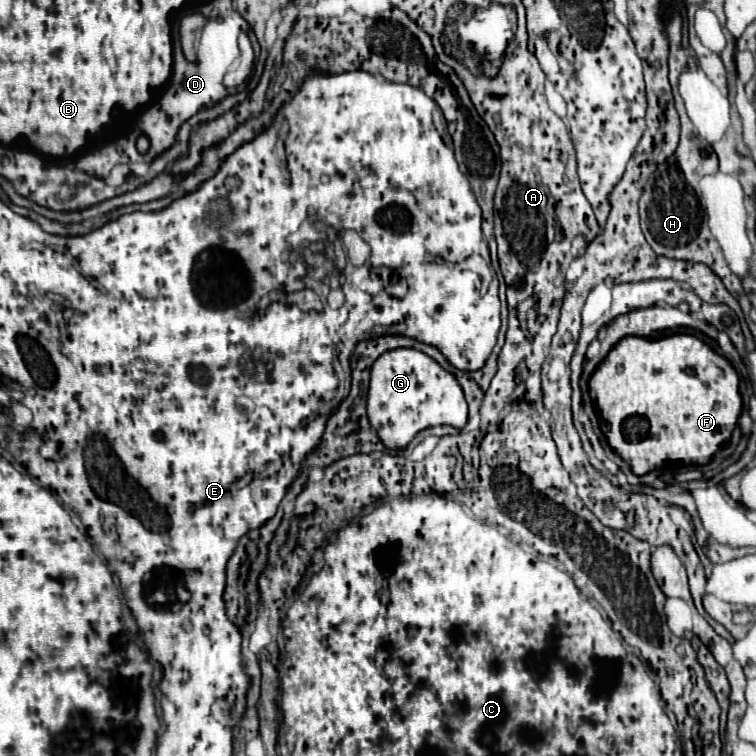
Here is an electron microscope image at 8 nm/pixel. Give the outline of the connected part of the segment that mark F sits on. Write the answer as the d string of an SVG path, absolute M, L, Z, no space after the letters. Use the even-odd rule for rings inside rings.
M673 334L659 340L633 336L623 338L617 346L613 346L605 362L597 366L593 378L589 380L589 392L601 412L601 430L609 446L631 466L637 476L653 472L665 460L707 464L709 458L731 438L741 414L737 372L705 342L687 334ZM629 416L643 416L649 422L645 436L641 432L641 424L629 424Z

